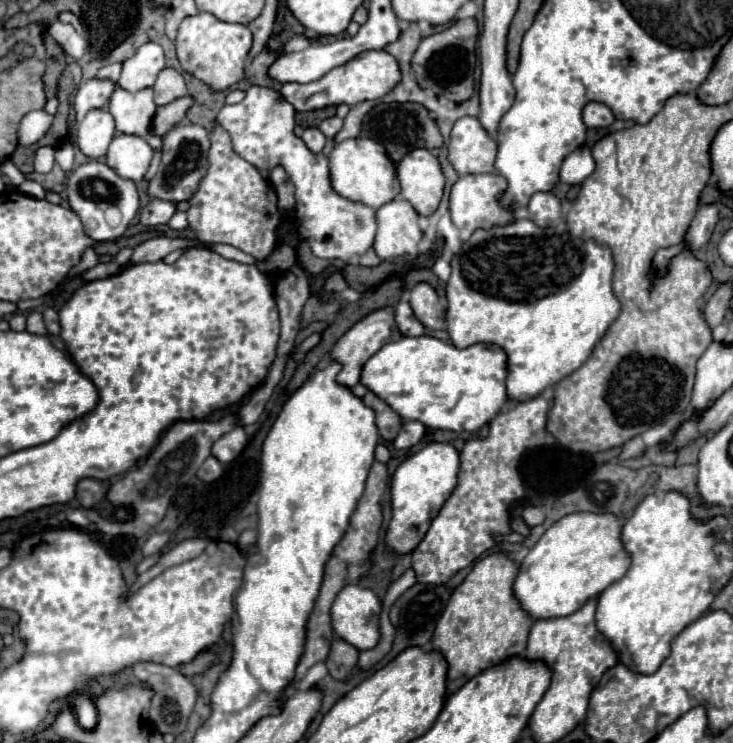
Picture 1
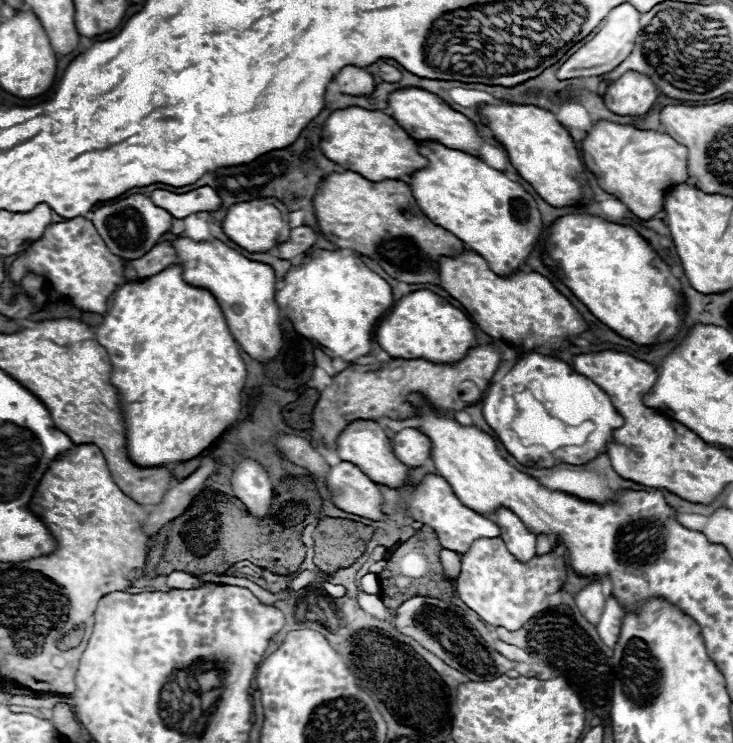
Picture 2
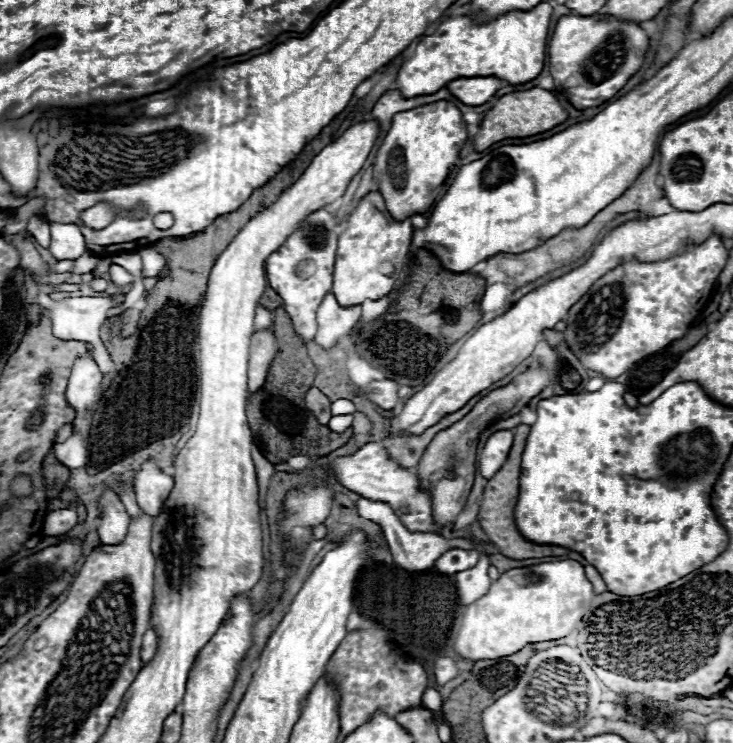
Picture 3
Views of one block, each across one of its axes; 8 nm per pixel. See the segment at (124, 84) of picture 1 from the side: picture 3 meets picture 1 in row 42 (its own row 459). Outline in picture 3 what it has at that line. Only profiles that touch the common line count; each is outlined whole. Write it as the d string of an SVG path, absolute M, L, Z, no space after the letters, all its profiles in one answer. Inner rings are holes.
M154 458L144 460L134 474L134 490L138 506L150 516L160 514L160 508L168 498L172 486L174 480L158 468L158 462Z

